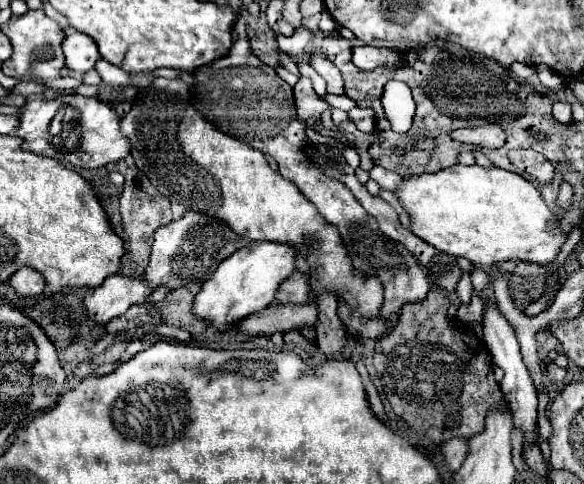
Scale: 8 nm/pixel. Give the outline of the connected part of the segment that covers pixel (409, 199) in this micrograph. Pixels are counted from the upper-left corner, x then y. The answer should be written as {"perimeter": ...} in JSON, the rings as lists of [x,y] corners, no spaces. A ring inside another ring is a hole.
{"perimeter":[[[454,165],[438,173],[422,173],[418,177],[404,179],[394,195],[398,197],[402,209],[408,213],[410,231],[416,237],[442,253],[464,257],[480,267],[490,267],[500,261],[532,261],[546,265],[556,259],[560,247],[566,241],[566,235],[562,235],[562,231],[558,229],[558,219],[550,217],[548,205],[540,197],[540,191],[524,177],[506,169]]]}

